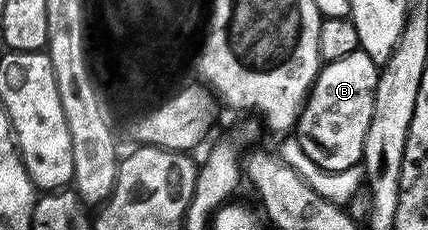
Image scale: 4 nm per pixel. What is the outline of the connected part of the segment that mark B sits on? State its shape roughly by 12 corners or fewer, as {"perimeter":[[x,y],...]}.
{"perimeter":[[321,64],[294,136],[326,171],[361,164],[381,66]]}

